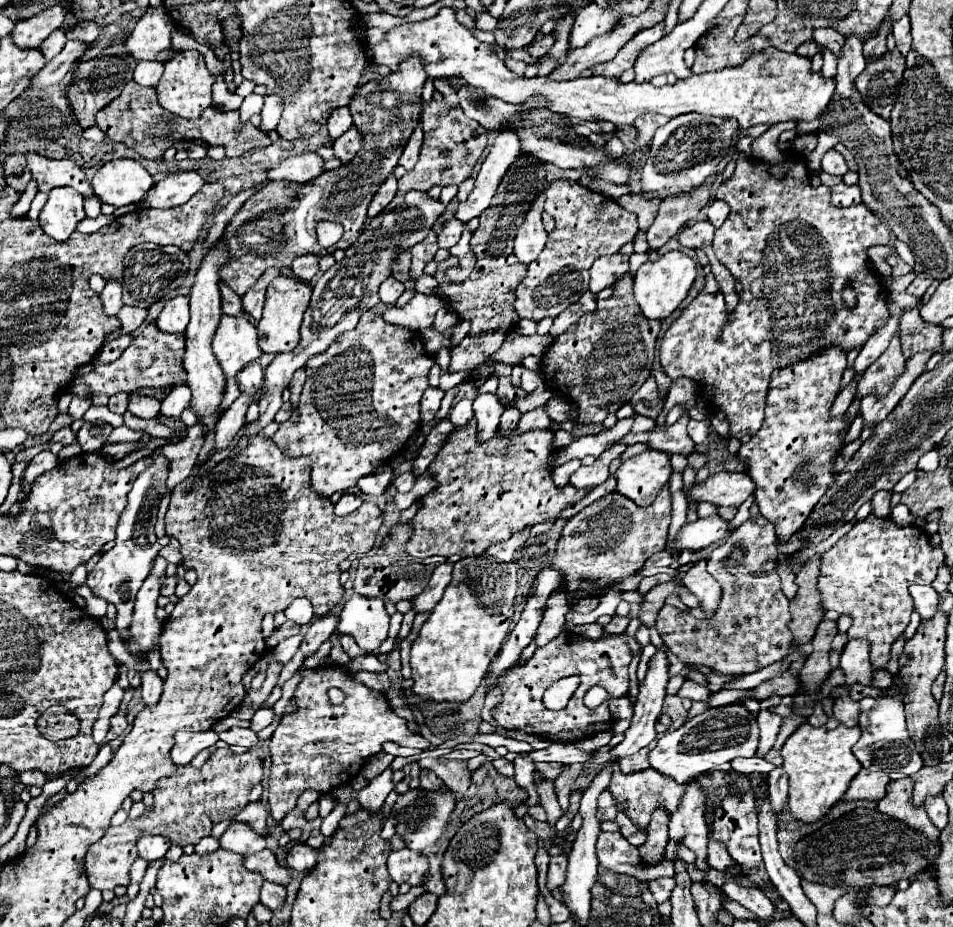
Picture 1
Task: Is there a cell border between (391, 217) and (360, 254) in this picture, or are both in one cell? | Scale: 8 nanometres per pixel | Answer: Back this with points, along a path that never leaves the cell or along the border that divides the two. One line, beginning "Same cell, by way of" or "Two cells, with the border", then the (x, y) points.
Same cell, by way of (369, 247)

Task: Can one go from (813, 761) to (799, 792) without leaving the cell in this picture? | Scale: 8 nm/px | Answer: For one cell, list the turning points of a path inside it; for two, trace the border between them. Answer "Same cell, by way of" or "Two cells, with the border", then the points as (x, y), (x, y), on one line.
Same cell, by way of (800, 773)

